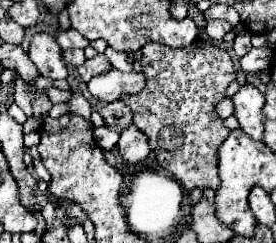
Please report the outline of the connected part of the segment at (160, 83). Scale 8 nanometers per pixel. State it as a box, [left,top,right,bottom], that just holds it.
[123,38,235,192]

